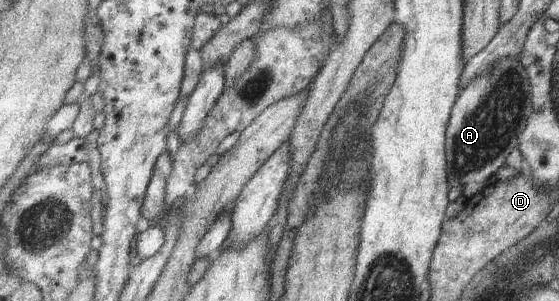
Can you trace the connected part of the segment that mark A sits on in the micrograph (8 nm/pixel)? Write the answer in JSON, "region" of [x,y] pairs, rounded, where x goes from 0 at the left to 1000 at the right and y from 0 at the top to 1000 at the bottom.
{"region":[[[930,189],[896,196],[875,239],[848,259],[837,289],[825,302],[800,415],[800,578],[807,621],[823,621],[834,658],[846,658],[866,635],[884,601],[887,568],[905,542],[912,502],[928,488],[934,439],[941,429],[953,369],[952,276],[946,236]]]}

